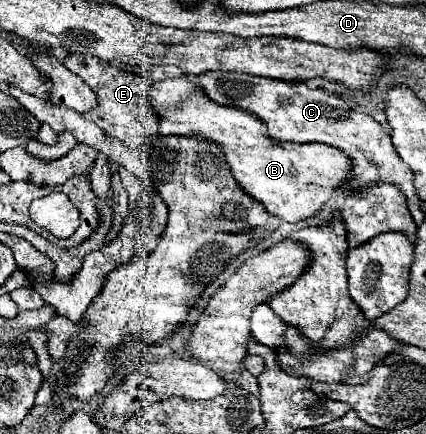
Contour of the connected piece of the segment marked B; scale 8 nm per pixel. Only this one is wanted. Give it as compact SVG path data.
M186 77L156 81L148 89L148 101L160 117L160 135L198 135L216 143L242 189L260 201L268 213L288 223L296 223L320 211L330 191L350 177L348 157L340 149L324 143L280 145L270 139L262 119L248 111L214 103L202 87Z

